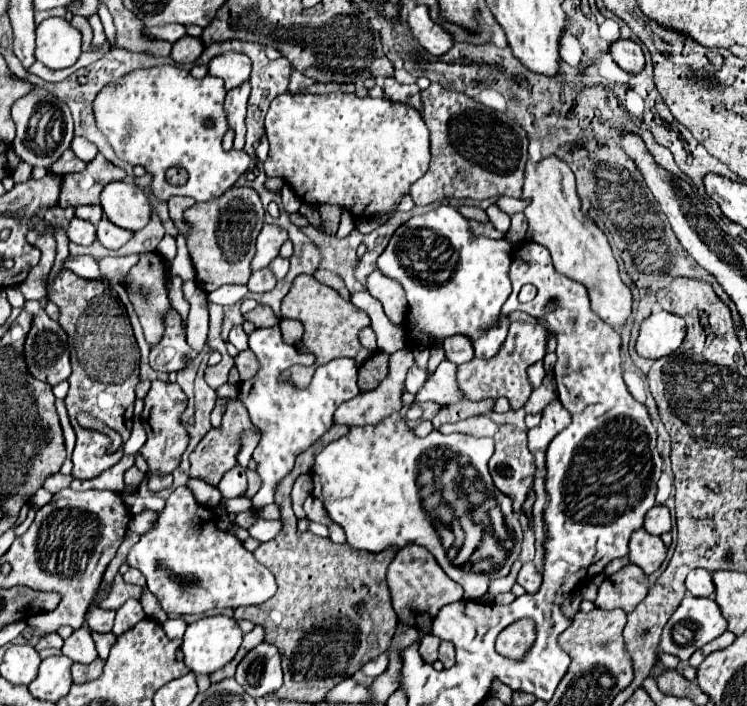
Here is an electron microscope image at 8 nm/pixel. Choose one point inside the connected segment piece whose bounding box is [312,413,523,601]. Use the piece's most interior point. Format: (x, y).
(367, 479)

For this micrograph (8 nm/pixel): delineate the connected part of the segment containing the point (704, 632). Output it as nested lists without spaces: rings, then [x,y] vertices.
[[[686,593],[686,597],[682,599],[682,603],[678,605],[678,609],[674,611],[674,615],[670,617],[670,621],[664,627],[662,639],[660,639],[660,649],[664,653],[676,655],[680,661],[688,661],[690,655],[696,649],[702,649],[706,643],[710,643],[712,639],[720,637],[726,631],[726,619],[720,613],[720,607],[714,599],[710,597],[694,597],[690,593]]]

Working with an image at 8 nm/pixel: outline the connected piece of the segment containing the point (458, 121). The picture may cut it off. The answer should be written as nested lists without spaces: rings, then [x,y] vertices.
[[[438,83],[420,91],[422,117],[432,135],[430,169],[410,185],[416,205],[428,205],[436,199],[488,199],[498,195],[520,197],[524,183],[524,165],[528,159],[526,131],[506,113],[498,113],[466,93],[448,91]]]

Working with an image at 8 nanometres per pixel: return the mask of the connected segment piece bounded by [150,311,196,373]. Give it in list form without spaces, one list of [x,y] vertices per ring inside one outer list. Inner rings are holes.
[[[170,311],[166,315],[166,333],[162,341],[150,351],[150,365],[152,369],[172,373],[184,369],[192,357],[196,357],[196,351],[186,343],[180,315]]]

